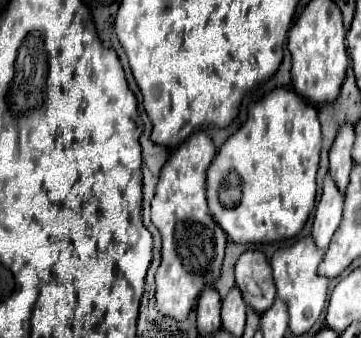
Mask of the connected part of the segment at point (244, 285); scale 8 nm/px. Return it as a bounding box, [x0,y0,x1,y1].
[236,250,276,314]

